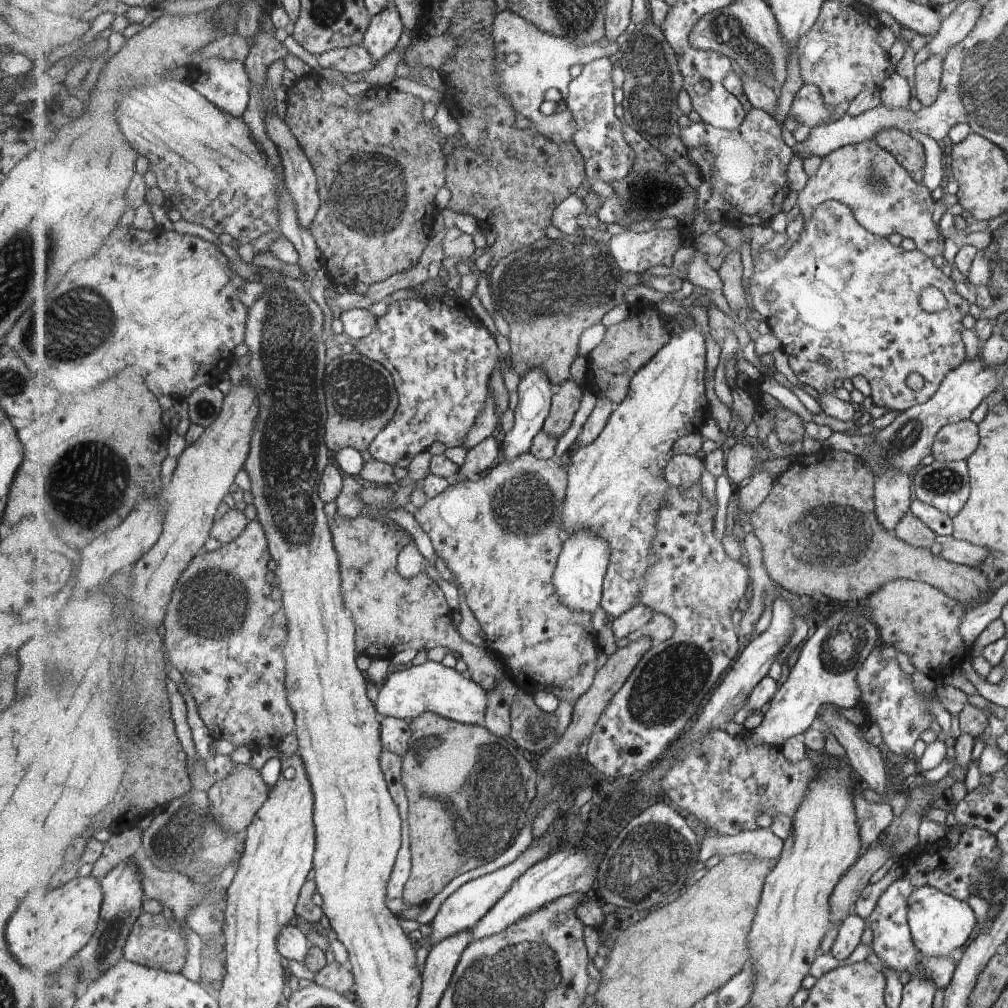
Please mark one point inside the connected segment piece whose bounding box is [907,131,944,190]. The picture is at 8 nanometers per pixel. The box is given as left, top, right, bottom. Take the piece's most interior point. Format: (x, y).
(932, 177)

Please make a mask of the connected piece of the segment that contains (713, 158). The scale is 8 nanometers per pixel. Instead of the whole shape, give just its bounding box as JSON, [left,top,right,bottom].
[679,107,795,226]

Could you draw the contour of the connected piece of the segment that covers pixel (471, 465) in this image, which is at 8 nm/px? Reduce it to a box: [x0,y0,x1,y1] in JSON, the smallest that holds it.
[459,438,503,480]

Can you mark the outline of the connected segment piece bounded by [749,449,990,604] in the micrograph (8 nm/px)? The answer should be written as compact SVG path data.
M827 450L827 452L819 452L819 454L813 454L811 458L807 460L799 460L799 462L793 462L788 469L778 476L774 482L774 492L765 499L765 502L756 508L753 513L750 514L750 524L752 525L751 537L757 538L762 542L760 548L763 552L764 565L768 567L771 572L771 579L779 584L784 590L790 591L798 596L812 594L824 594L831 600L839 600L841 603L847 601L853 601L860 603L865 601L868 596L878 590L879 587L887 582L897 579L909 579L910 581L919 581L933 588L939 589L941 592L946 593L948 597L955 599L956 601L963 603L971 603L973 600L981 596L990 596L989 588L990 581L984 576L984 572L977 567L970 567L967 565L957 564L953 561L948 561L940 554L932 554L927 547L914 547L902 540L899 540L895 535L889 536L886 529L879 524L876 516L876 488L874 474L871 473L870 468L864 465L861 458L857 454L851 454L844 450Z

